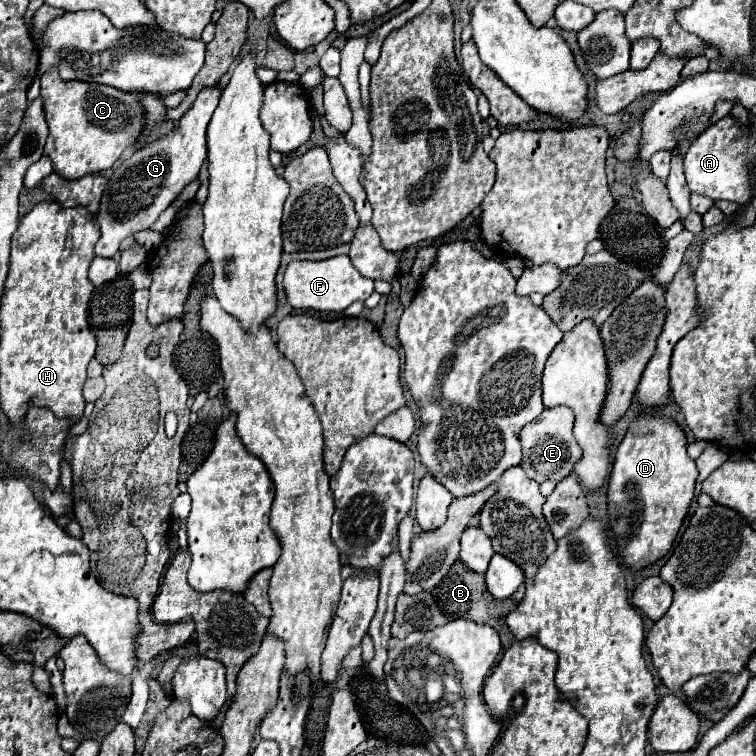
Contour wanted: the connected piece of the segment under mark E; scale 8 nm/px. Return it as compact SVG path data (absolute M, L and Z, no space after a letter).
M554 406L546 408L536 420L524 426L524 432L520 432L520 442L524 448L520 466L528 476L532 476L532 480L560 482L572 472L572 466L582 458L582 450L572 436L572 424L574 424L574 414L570 412L570 408Z

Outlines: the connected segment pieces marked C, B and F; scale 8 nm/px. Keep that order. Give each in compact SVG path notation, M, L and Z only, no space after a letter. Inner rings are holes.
M48 68L42 76L42 90L40 96L44 100L46 120L50 126L50 136L46 142L44 152L54 162L54 170L60 172L60 176L66 176L68 180L82 178L86 174L98 174L104 170L110 170L122 156L122 152L136 142L136 138L142 134L144 128L144 106L140 104L140 96L120 92L112 86L104 84L92 84L92 82L80 82L80 80L68 80L64 82L58 74L58 68Z
M456 562L450 572L446 574L446 578L432 590L440 610L448 616L448 618L470 618L474 622L480 622L480 624L490 624L492 628L496 628L502 636L508 636L508 630L506 630L506 624L502 618L508 616L508 612L512 608L516 608L516 602L512 604L512 598L506 598L506 600L494 600L494 596L488 594L486 590L486 582L484 582L484 576L482 574L474 574L472 570L464 568L460 562Z
M334 256L320 262L298 260L286 268L284 288L288 304L292 308L316 310L316 312L344 312L352 302L366 300L374 292L374 280L358 274L348 256Z

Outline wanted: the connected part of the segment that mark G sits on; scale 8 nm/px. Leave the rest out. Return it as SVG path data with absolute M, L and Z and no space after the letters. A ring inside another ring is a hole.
M218 84L204 88L196 96L192 108L176 122L176 128L170 134L160 136L156 142L136 150L112 172L102 196L100 212L96 214L96 224L102 232L100 240L96 242L98 256L114 256L124 238L134 236L138 230L148 230L174 202L178 192L182 192L184 186L198 176L200 166L208 154L206 126L220 102L220 96L222 90Z

